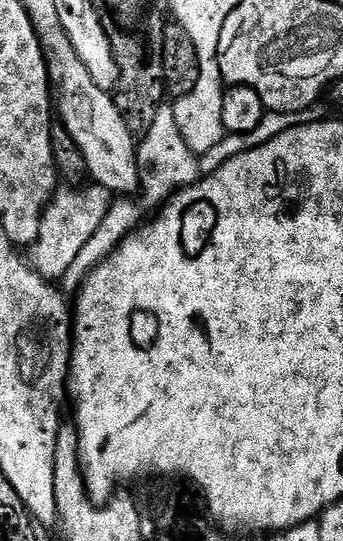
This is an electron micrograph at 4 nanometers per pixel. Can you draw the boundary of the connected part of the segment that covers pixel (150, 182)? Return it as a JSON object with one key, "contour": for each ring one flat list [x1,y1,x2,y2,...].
{"contour":[[163,103,159,107,152,127,143,134,136,150,138,197,141,197,142,201,132,201,133,198,124,197,111,204,104,221,100,223,99,229,96,229,96,233,93,234,87,245,84,245,71,268,62,276,60,283,65,292,77,292,90,272,106,260,127,236,133,234,141,226,145,220,144,215,147,209,159,210,171,196,185,187,190,187,201,178,199,156,191,151,182,133,180,133,180,128,176,124,173,104]]}

